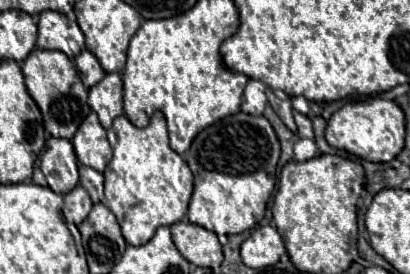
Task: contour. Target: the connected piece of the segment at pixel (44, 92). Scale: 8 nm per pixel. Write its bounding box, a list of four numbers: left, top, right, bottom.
[22,49,90,139]

